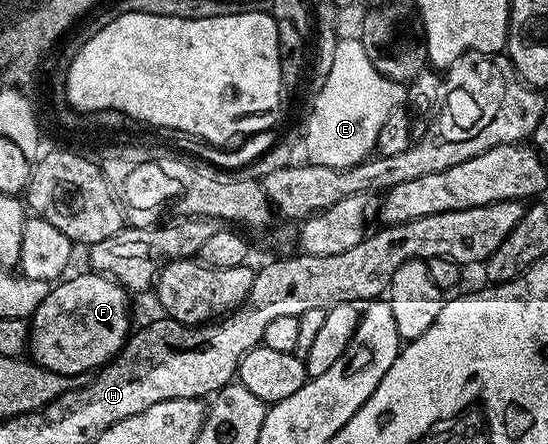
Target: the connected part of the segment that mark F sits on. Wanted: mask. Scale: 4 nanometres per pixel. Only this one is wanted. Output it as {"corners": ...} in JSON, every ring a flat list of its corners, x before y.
{"corners":[[88,273,58,281,31,315,27,354,45,370,66,376,88,375,113,359,131,333,130,295,125,287,104,274]]}

